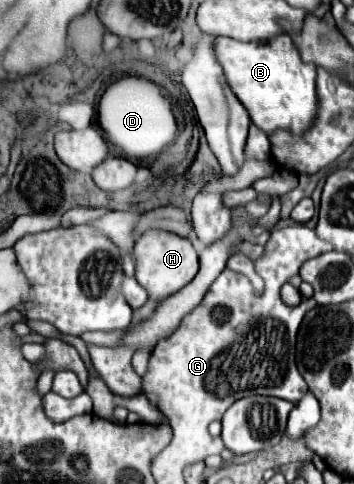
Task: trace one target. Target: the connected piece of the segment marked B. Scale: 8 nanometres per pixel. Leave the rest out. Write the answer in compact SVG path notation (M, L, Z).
M290 36L274 38L274 42L240 42L234 38L216 38L216 56L224 68L238 100L246 106L252 124L272 136L276 130L286 130L302 136L314 126L318 116L316 94L316 64L304 62Z

